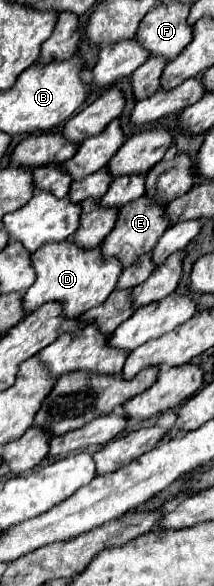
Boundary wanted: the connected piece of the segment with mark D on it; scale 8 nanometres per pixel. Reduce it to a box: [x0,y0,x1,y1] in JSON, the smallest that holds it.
[25,240,123,318]

